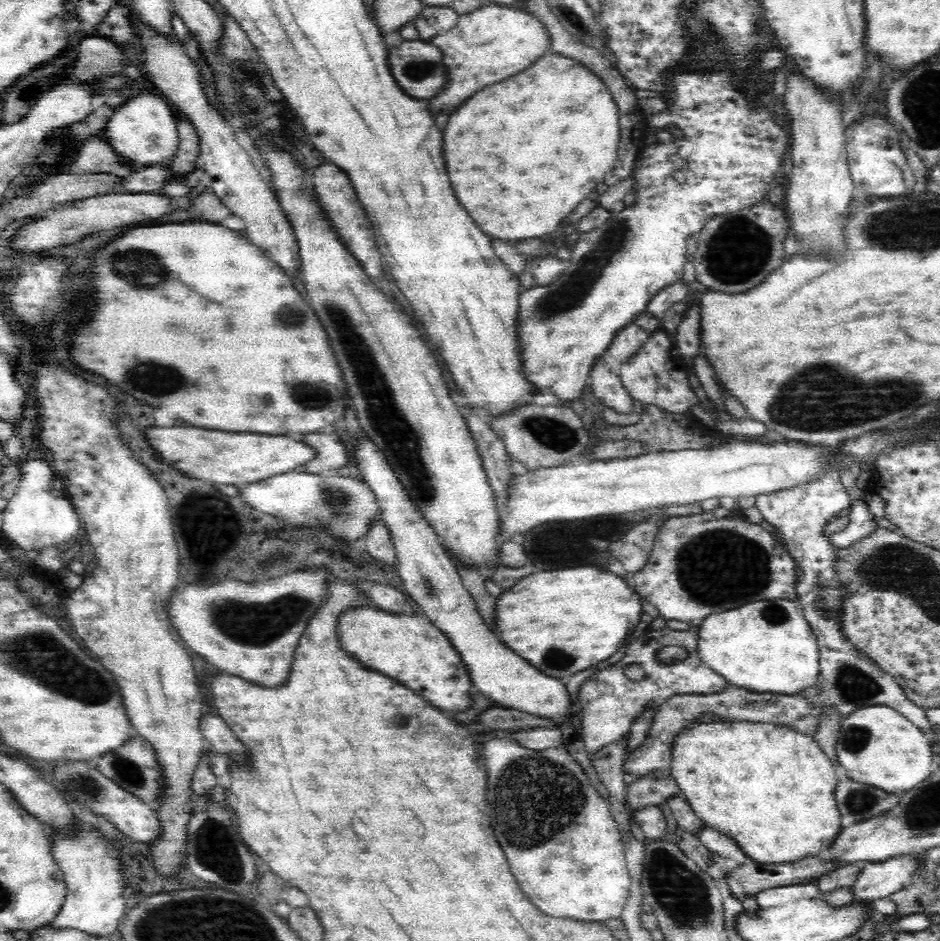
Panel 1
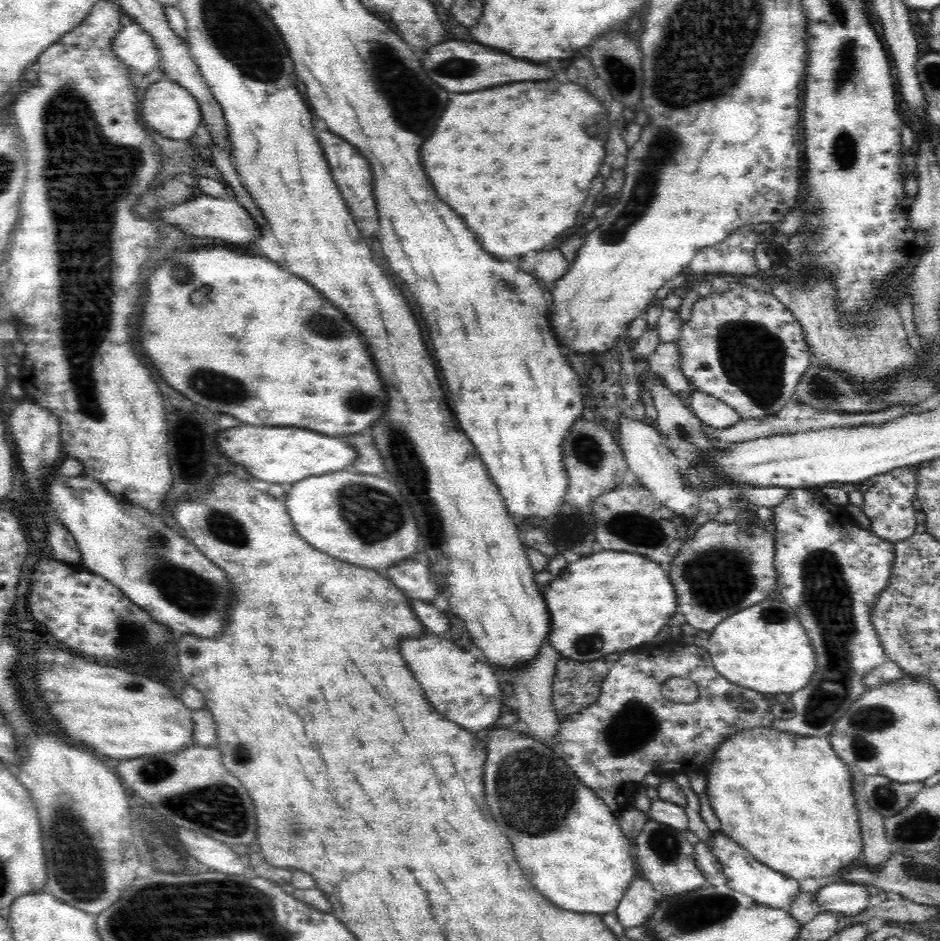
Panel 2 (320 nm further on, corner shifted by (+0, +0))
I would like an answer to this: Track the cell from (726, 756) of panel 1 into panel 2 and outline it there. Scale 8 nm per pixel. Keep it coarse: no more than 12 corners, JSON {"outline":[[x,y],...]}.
{"outline":[[749,727],[706,794],[726,837],[802,881],[862,855],[827,737]]}

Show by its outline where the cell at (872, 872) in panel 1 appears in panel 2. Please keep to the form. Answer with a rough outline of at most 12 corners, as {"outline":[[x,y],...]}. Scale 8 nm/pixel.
{"outline":[[860,883],[816,891],[820,912],[853,915],[873,903]]}

